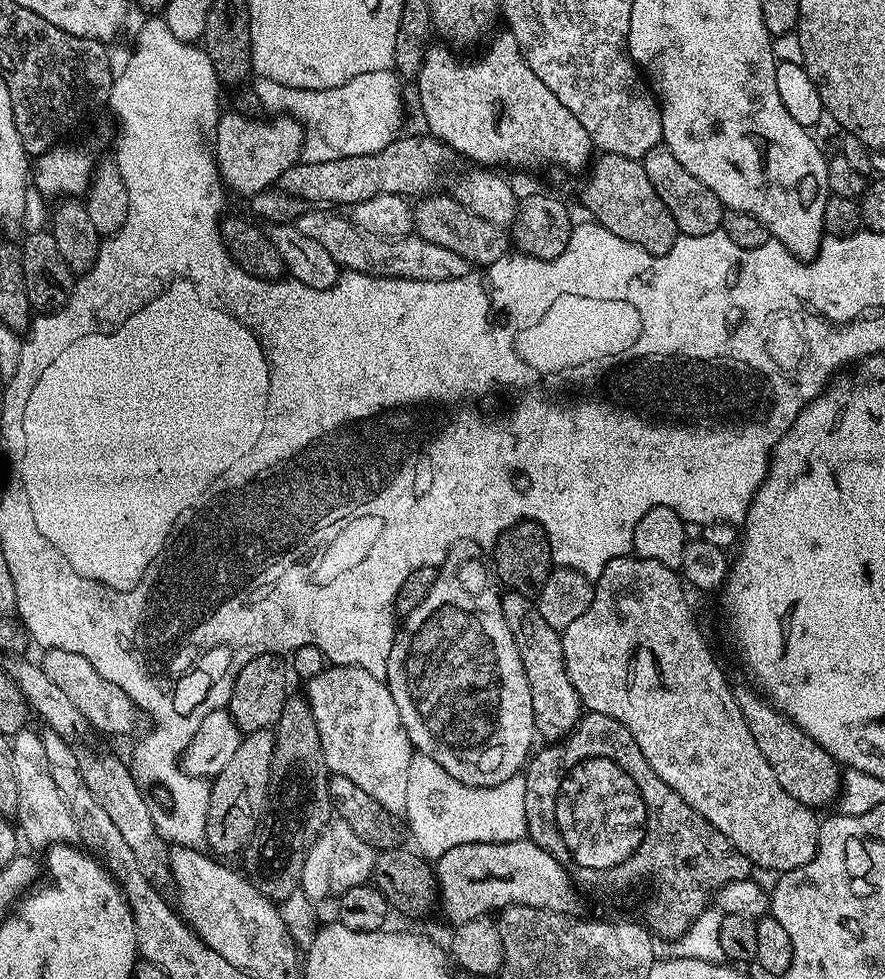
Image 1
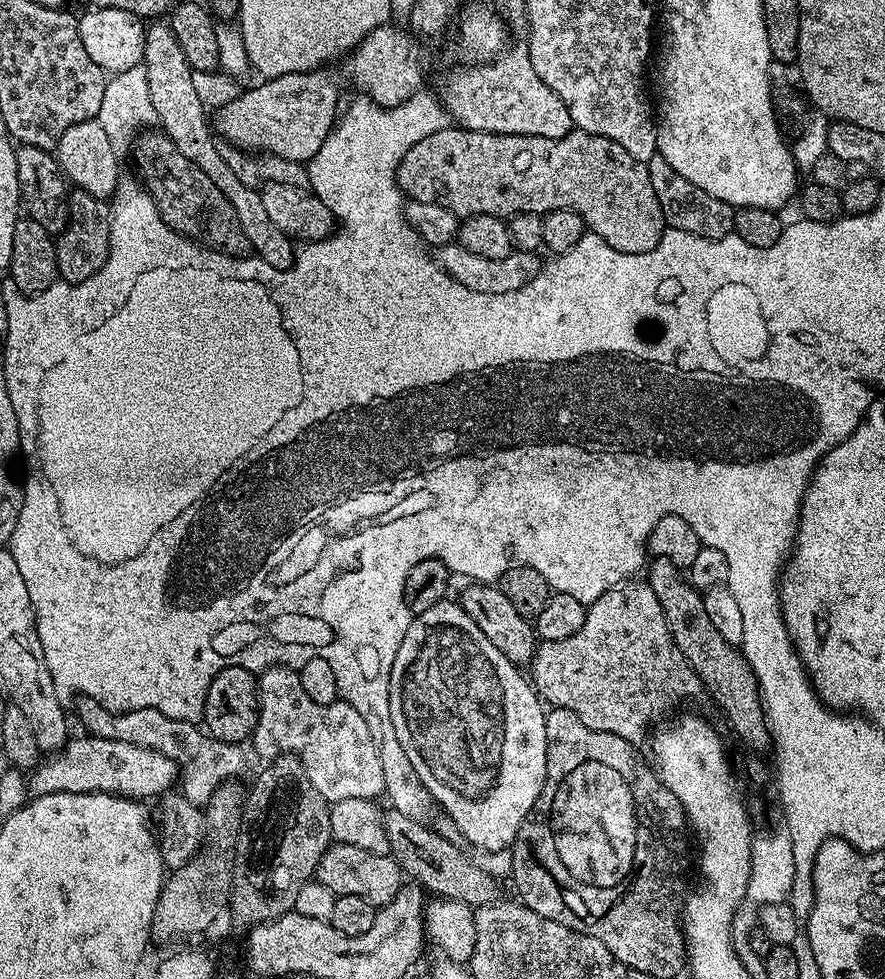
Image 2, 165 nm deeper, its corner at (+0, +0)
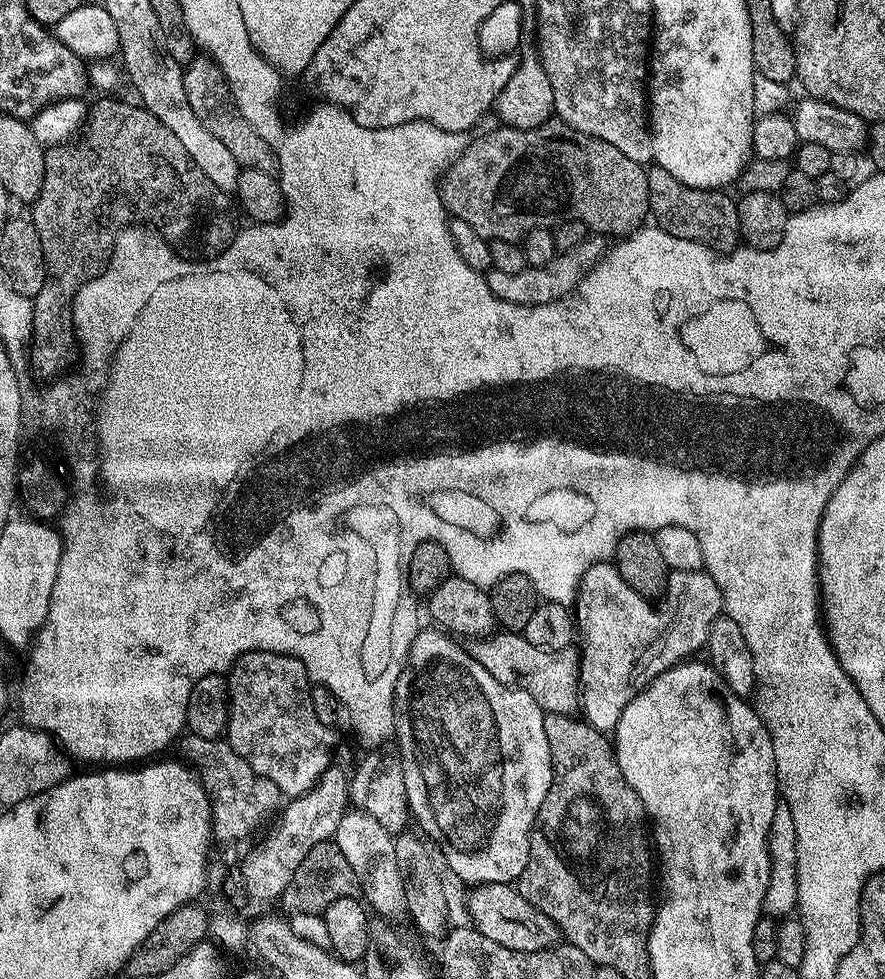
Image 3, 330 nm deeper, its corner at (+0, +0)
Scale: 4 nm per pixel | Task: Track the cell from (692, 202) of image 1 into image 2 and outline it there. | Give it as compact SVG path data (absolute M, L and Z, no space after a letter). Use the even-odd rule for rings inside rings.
M659 154L652 156L646 161L650 183L654 186L654 194L658 194L658 206L662 206L664 222L668 228L682 230L686 234L694 234L698 238L707 240L720 240L724 236L731 236L734 232L734 218L736 209L732 205L706 194L690 178L682 178L666 158Z

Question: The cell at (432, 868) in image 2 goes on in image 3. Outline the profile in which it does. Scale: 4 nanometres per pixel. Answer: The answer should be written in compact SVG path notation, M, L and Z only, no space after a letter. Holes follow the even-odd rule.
M477 884L467 893L466 907L468 906L468 916L471 927L476 928L482 934L486 934L486 938L493 939L500 946L506 946L512 950L519 952L537 952L543 948L549 948L555 945L561 939L560 930L554 922L550 922L550 918L546 918L546 914L539 912L537 908L521 894L519 887L512 884Z

